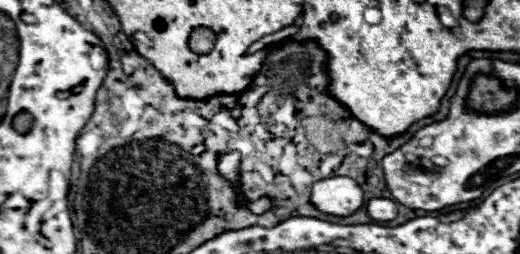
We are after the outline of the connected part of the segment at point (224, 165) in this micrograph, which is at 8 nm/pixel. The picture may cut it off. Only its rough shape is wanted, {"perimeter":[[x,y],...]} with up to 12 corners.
{"perimeter":[[240,153],[221,155],[217,169],[240,194]]}

